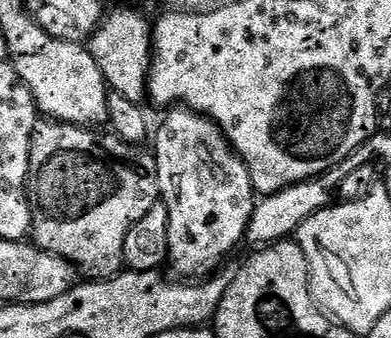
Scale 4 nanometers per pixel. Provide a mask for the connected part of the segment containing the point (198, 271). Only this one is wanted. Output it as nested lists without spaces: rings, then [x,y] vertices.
[[[174,109],[169,112],[170,115],[162,124],[157,124],[156,130],[152,135],[152,154],[156,161],[156,169],[158,170],[158,194],[160,196],[160,202],[168,209],[168,243],[166,245],[166,253],[168,256],[169,266],[174,266],[179,271],[179,276],[182,277],[206,277],[218,267],[218,262],[237,245],[241,239],[247,238],[250,230],[250,218],[254,212],[256,206],[256,192],[252,181],[250,180],[250,174],[248,169],[244,165],[244,161],[239,155],[235,155],[234,148],[231,147],[230,142],[227,141],[226,135],[221,129],[219,129],[216,123],[213,123],[207,116],[199,115],[196,111],[189,109]]]

